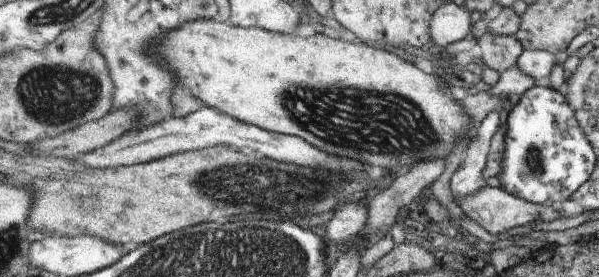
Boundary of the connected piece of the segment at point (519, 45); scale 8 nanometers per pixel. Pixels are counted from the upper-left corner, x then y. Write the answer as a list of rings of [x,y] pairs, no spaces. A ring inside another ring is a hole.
[[[487,29],[480,39],[477,53],[484,64],[501,75],[516,67],[520,55],[525,51],[524,43],[515,35],[494,34]]]

